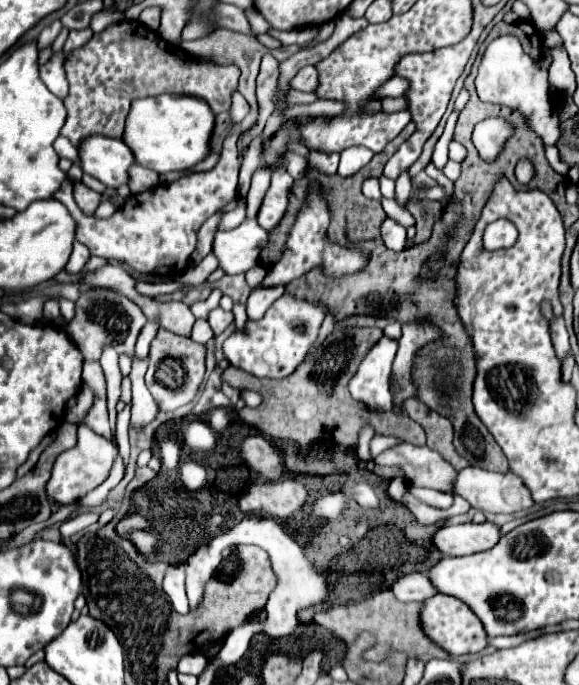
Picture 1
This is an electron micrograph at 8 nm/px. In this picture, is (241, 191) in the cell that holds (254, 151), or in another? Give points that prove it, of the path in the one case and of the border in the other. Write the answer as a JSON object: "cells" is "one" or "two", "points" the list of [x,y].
{"cells":"one","points":[[246,171]]}

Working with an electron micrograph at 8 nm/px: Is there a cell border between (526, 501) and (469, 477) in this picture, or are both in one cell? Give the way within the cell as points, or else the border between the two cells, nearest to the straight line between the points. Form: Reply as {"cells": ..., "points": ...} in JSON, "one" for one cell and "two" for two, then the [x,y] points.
{"cells":"one","points":[[500,487]]}

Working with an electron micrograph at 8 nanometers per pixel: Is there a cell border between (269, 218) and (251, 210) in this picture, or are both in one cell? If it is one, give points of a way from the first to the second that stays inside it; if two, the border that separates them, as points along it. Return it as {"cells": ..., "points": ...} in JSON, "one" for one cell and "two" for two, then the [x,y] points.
{"cells":"two","points":[[258,217],[259,207],[264,201],[264,196],[271,184],[273,169]]}

